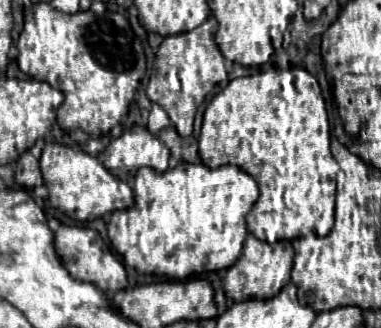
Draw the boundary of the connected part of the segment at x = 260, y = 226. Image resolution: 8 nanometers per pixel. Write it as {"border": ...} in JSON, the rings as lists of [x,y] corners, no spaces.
{"border":[[[274,66],[249,77],[229,81],[207,105],[199,135],[199,156],[211,169],[237,163],[259,183],[259,199],[247,215],[247,229],[261,241],[297,239],[303,235],[327,235],[335,221],[337,161],[331,155],[331,134],[325,101],[317,79],[303,67],[281,70]]]}

